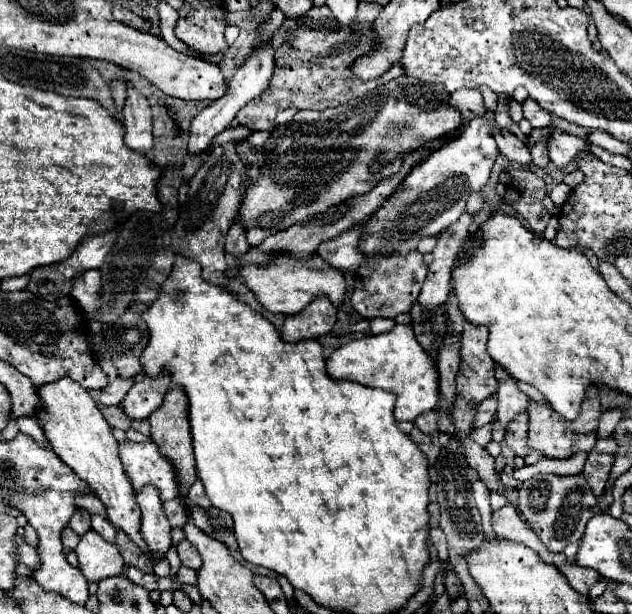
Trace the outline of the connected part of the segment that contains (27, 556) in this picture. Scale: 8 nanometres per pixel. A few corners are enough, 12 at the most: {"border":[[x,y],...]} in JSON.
{"border":[[22,539],[18,545],[18,561],[34,567],[36,551]]}

